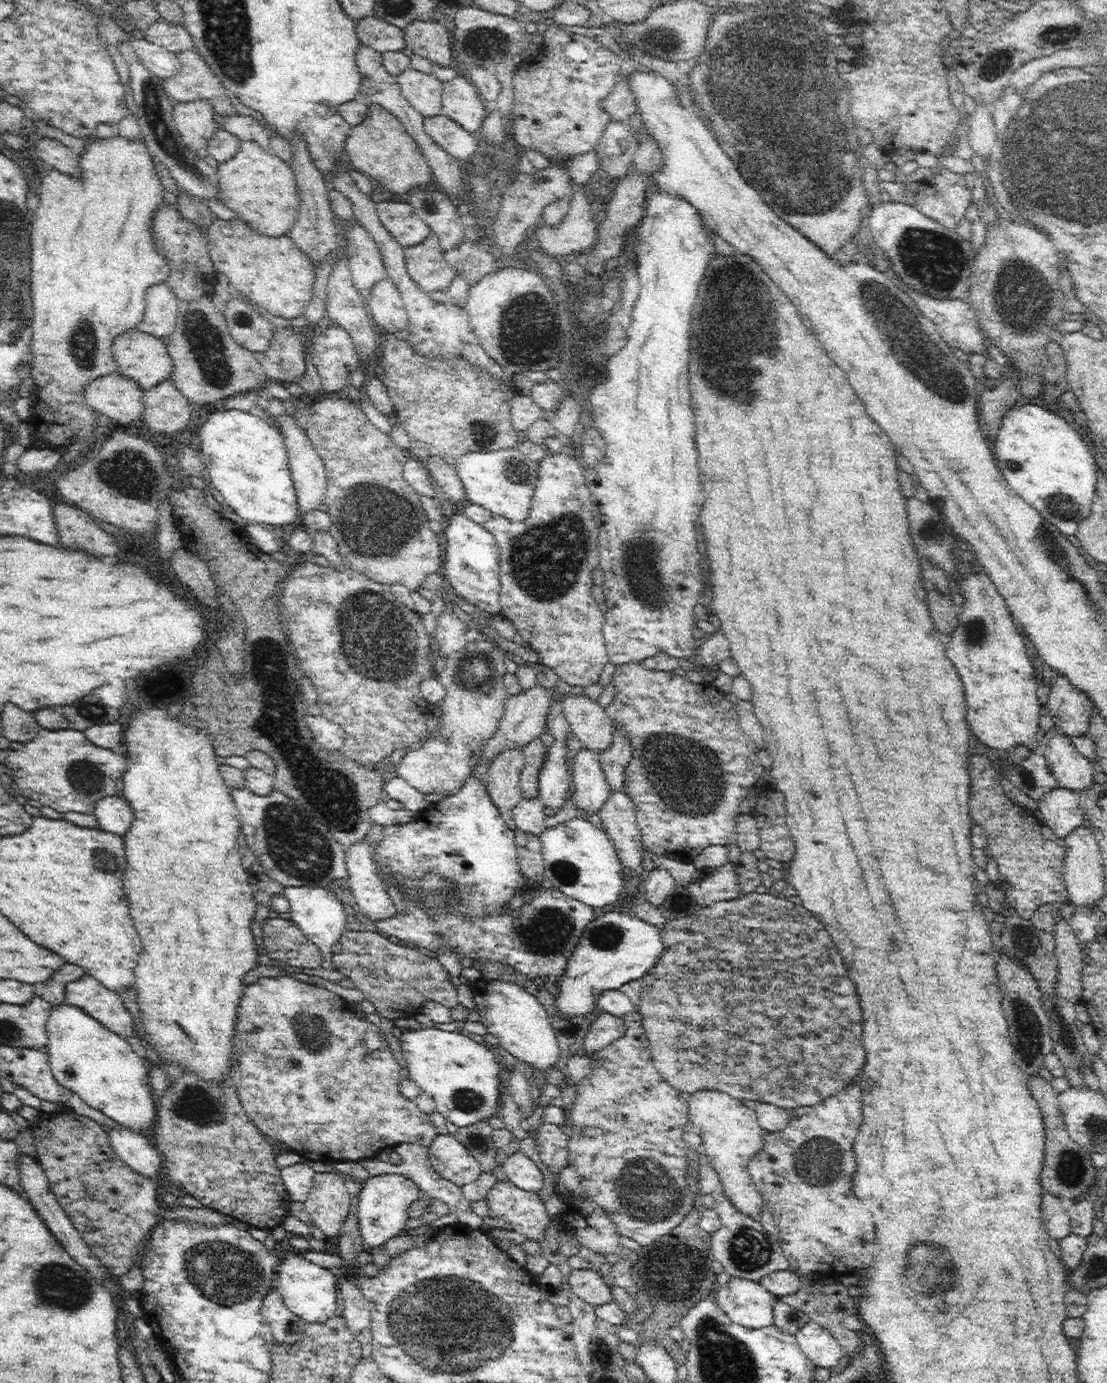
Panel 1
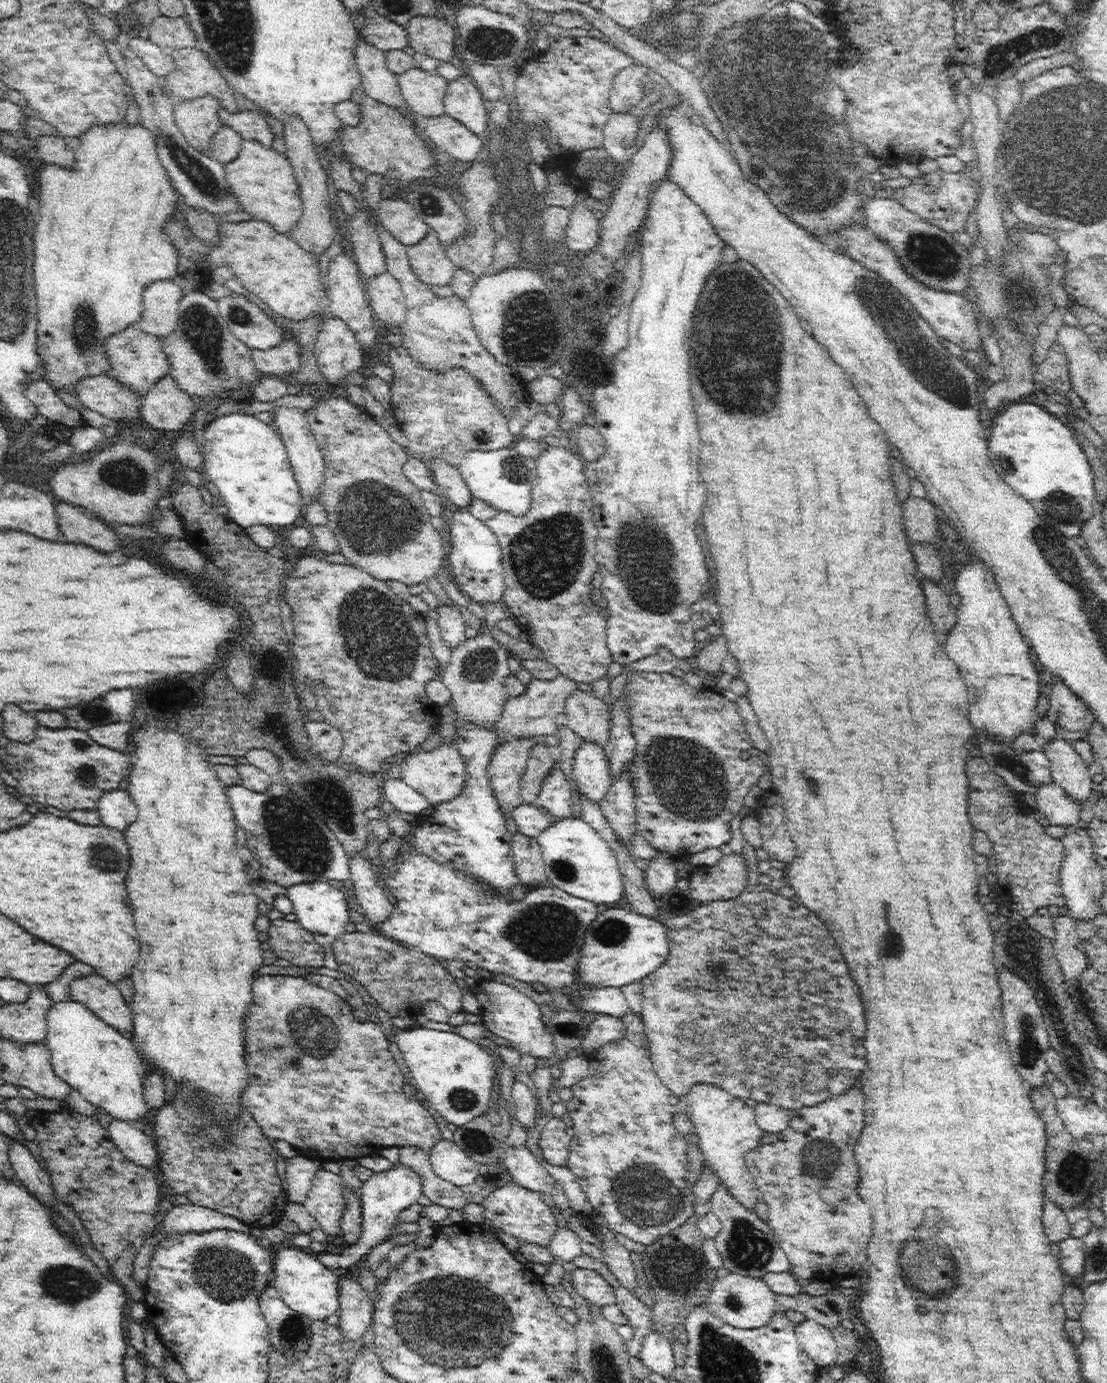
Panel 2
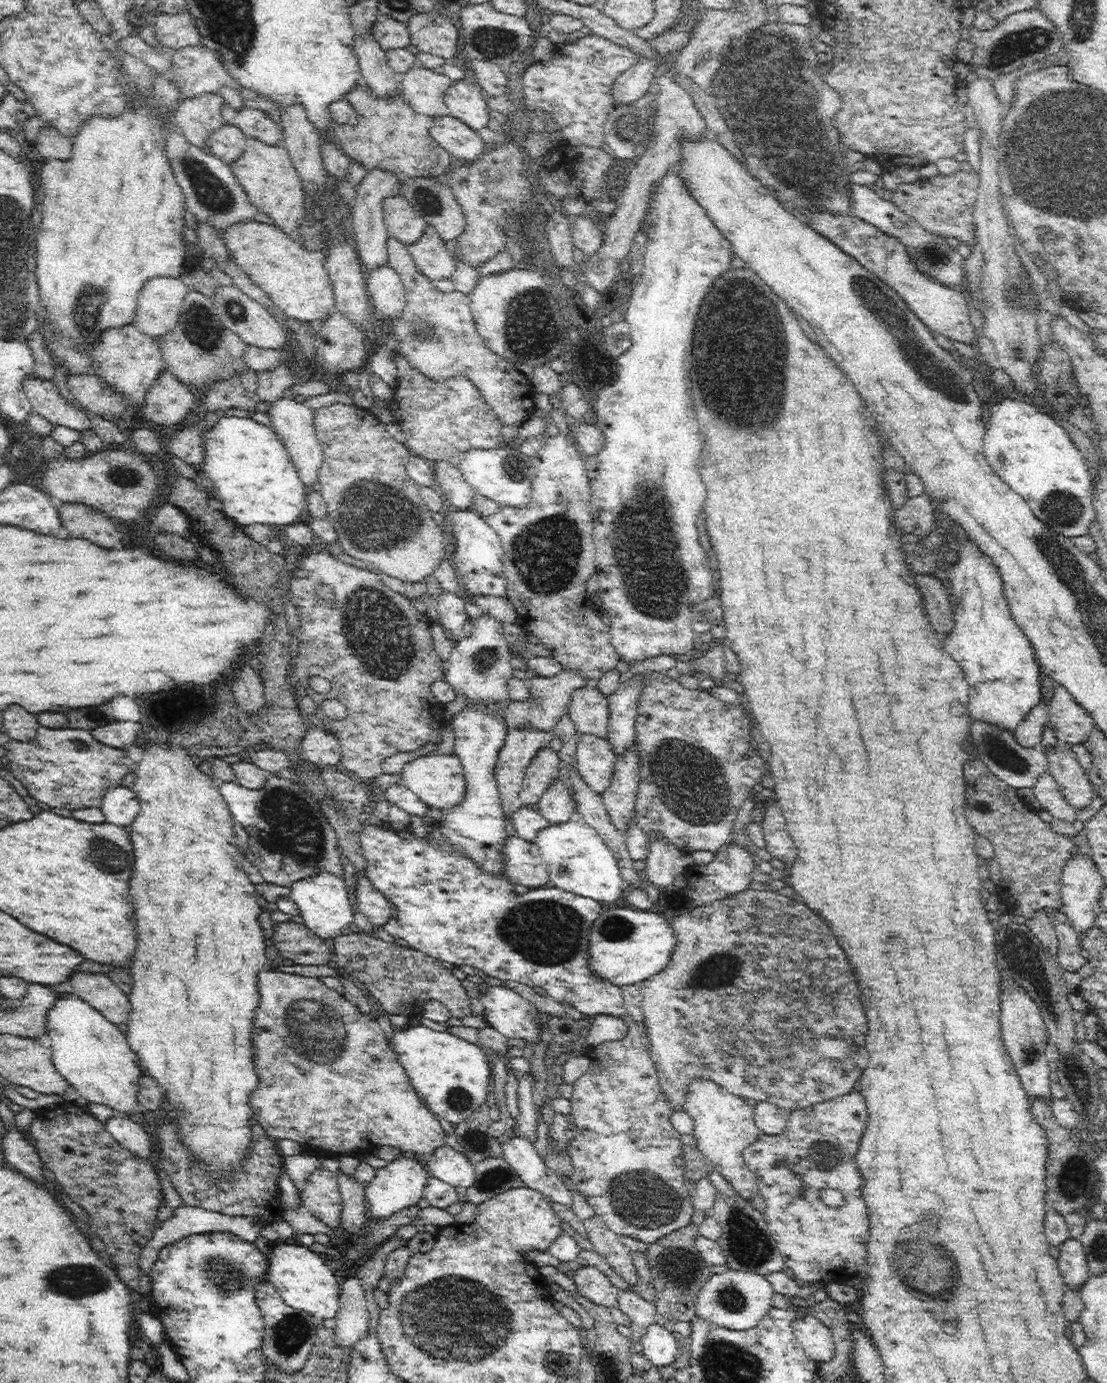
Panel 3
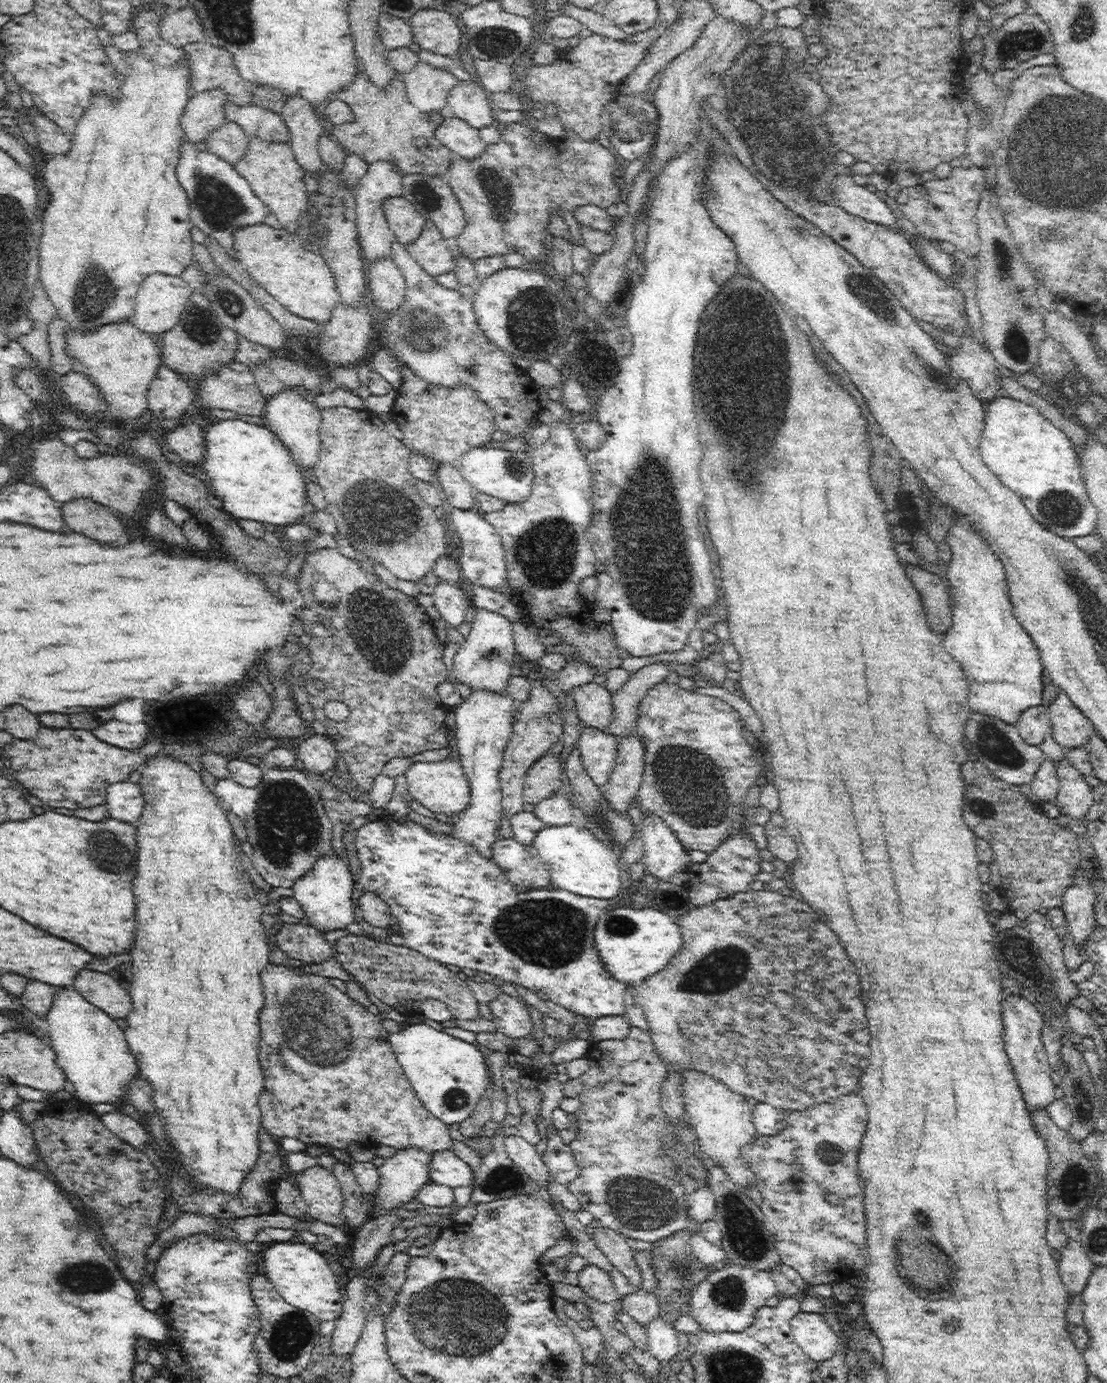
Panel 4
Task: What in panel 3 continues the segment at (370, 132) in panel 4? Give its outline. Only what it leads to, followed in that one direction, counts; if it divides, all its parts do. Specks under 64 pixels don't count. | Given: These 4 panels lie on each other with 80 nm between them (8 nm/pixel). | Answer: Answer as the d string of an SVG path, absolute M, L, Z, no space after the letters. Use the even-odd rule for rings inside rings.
M362 83L345 97L354 105L358 113L358 125L337 124L336 142L353 162L358 162L367 171L380 169L388 171L399 181L424 177L430 179L450 171L451 155L434 139L428 136L427 120L416 114L404 99L386 101L375 98Z

